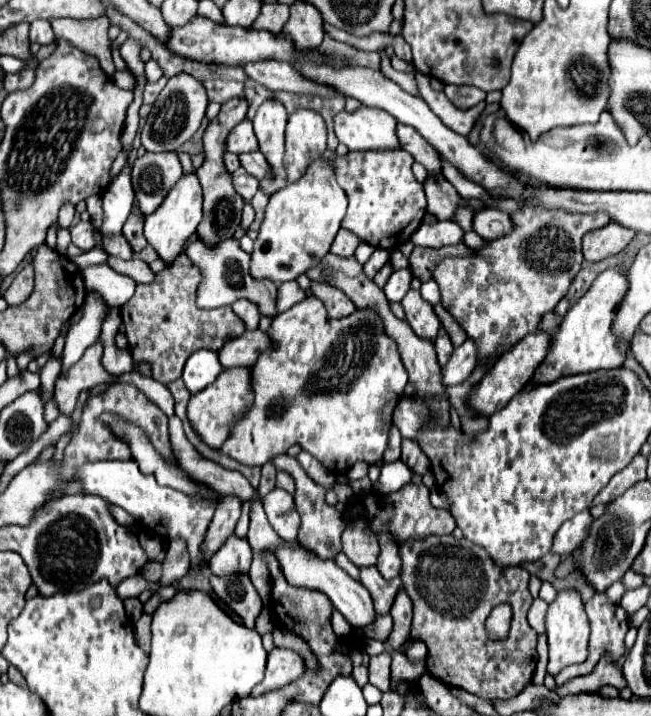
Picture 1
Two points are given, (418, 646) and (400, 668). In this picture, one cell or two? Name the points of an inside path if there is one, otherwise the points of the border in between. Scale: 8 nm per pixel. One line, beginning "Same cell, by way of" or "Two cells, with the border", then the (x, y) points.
Two cells, with the border (406, 654), (411, 663), (418, 663), (419, 661), (425, 660)

